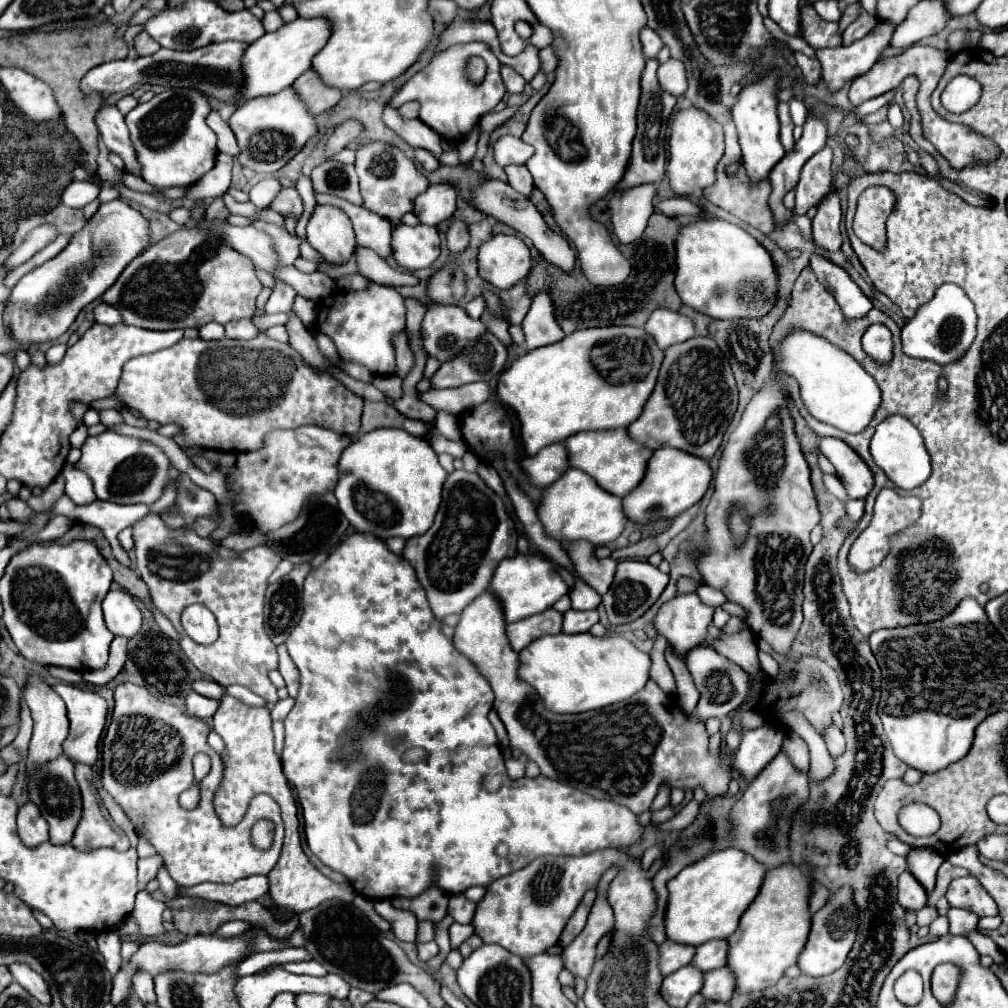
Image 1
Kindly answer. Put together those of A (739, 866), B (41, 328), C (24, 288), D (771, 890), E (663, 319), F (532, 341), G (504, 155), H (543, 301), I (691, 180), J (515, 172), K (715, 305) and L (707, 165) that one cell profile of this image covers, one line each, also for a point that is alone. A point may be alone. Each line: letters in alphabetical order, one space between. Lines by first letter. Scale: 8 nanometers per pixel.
A
B C
D
E
F H
G
I L
J
K

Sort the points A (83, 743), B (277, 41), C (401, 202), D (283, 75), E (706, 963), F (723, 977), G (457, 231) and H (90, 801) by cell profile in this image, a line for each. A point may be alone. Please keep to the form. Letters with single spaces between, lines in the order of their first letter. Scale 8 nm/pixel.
A
B D
C
E
F
G
H

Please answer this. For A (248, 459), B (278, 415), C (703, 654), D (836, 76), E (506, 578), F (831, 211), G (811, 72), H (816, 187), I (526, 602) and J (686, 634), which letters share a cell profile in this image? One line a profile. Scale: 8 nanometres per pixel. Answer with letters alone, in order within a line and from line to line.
A
B
C
D
E I
F
G
H
J

